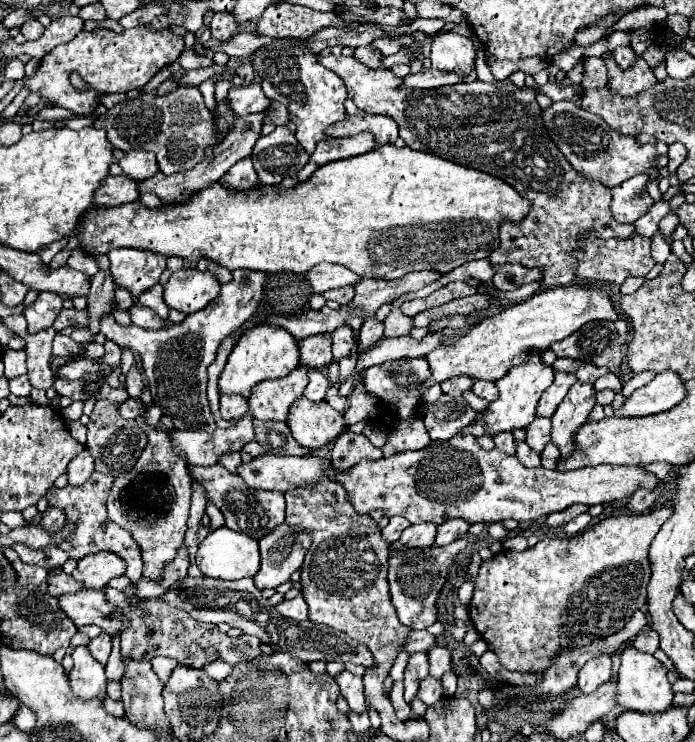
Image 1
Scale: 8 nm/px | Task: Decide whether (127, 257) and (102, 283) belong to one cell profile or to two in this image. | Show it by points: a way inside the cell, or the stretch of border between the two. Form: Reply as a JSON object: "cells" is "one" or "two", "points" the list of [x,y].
{"cells":"two","points":[[108,255],[108,260],[110,263],[108,272],[109,275],[112,276],[112,280],[114,281],[115,287]]}

